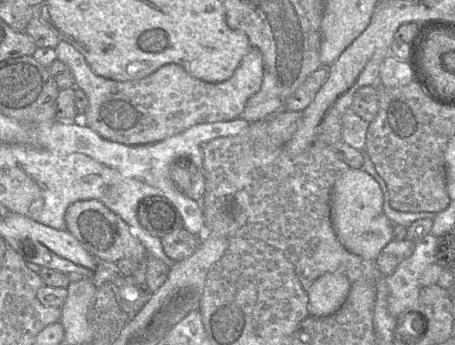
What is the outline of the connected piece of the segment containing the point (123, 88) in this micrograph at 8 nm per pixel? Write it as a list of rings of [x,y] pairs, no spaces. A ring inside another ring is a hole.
[[[61,40],[55,49],[57,59],[65,63],[73,74],[74,88],[81,89],[87,96],[88,106],[80,117],[80,121],[102,138],[125,145],[152,144],[196,124],[226,121],[239,117],[247,101],[260,90],[264,75],[262,53],[254,47],[244,56],[233,75],[223,82],[205,82],[194,78],[175,63],[166,64],[145,78],[119,82],[96,75],[84,56],[71,44]]]

